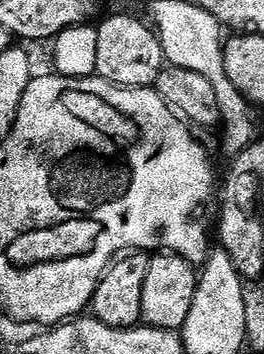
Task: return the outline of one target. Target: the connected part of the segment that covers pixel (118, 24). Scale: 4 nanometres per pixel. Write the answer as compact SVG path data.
M111 16L108 20L100 19L97 24L97 66L95 75L101 80L108 80L119 88L154 89L157 78L163 73L165 59L162 43L156 29L146 19L138 20L135 16Z

